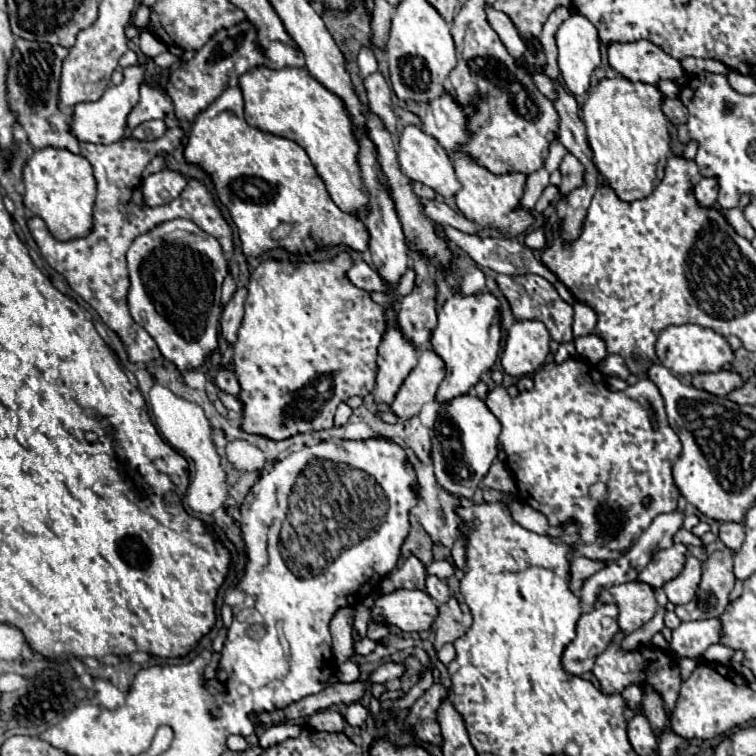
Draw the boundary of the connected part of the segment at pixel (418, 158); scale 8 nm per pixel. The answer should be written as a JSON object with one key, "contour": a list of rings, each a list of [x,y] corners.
{"contour":[[[409,124],[405,126],[405,130],[399,136],[399,146],[397,146],[397,158],[399,158],[399,168],[405,176],[409,176],[413,182],[419,180],[425,186],[431,186],[437,194],[449,198],[455,196],[459,190],[459,180],[455,176],[453,170],[453,162],[447,156],[447,152],[443,150],[443,146],[439,146],[439,142],[435,142],[435,138],[427,136],[421,128]]]}

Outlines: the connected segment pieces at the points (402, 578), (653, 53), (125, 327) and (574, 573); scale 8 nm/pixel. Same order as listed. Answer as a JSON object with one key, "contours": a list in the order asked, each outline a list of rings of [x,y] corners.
{"contours":[[[[409,556],[397,572],[391,572],[381,582],[379,594],[389,594],[401,588],[419,588],[419,590],[425,588],[425,566],[417,556]]],[[[649,40],[609,44],[609,64],[631,82],[657,84],[659,80],[671,80],[681,88],[687,80],[681,62]]],[[[171,128],[165,132],[163,138],[153,140],[153,142],[139,142],[133,138],[123,138],[115,144],[109,144],[109,146],[79,142],[81,156],[85,156],[91,162],[91,166],[95,170],[95,180],[97,180],[97,200],[95,200],[95,212],[93,212],[95,228],[93,228],[93,232],[85,238],[69,240],[67,244],[63,244],[63,242],[57,242],[49,234],[45,222],[39,216],[31,216],[27,220],[29,232],[31,232],[33,240],[37,242],[41,256],[49,262],[51,268],[55,268],[69,282],[69,286],[85,302],[89,302],[97,310],[101,320],[121,338],[123,346],[127,348],[129,360],[133,364],[153,362],[161,356],[161,352],[159,352],[155,340],[147,334],[147,330],[141,328],[131,318],[131,314],[127,310],[129,274],[127,274],[125,252],[131,246],[131,242],[137,236],[151,232],[155,226],[159,226],[167,220],[187,218],[187,220],[195,222],[201,230],[205,230],[207,234],[217,238],[217,242],[221,244],[225,254],[233,254],[231,226],[221,216],[219,206],[215,204],[213,196],[209,194],[209,190],[205,188],[205,184],[201,180],[189,180],[187,188],[179,194],[179,198],[175,198],[173,202],[169,202],[165,206],[155,206],[155,208],[143,206],[143,190],[141,190],[143,168],[159,152],[173,152],[181,144],[183,136],[185,136],[183,128]]],[[[573,556],[571,558],[571,590],[579,592],[583,582],[593,576],[595,572],[599,572],[605,566],[605,562],[599,560],[589,560],[583,556]]]]}

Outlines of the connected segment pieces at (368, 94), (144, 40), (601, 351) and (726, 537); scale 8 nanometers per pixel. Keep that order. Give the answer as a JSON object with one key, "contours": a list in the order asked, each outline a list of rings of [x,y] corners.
{"contours":[[[[375,72],[363,78],[363,90],[365,90],[365,100],[369,110],[377,114],[383,120],[383,126],[391,132],[391,136],[397,138],[397,130],[395,130],[397,116],[393,114],[393,108],[391,108],[391,88],[383,78],[383,74]]],[[[145,30],[141,34],[141,50],[145,56],[159,56],[159,54],[167,52],[167,44],[159,42],[159,38],[155,38],[155,34]]],[[[597,334],[579,336],[575,340],[575,350],[577,350],[577,356],[579,358],[583,358],[585,362],[591,362],[591,364],[599,364],[607,356],[605,342]]],[[[723,522],[723,524],[719,526],[719,538],[721,538],[721,542],[723,542],[731,552],[737,552],[739,546],[743,544],[743,538],[745,538],[743,524],[739,524],[739,522]]]]}

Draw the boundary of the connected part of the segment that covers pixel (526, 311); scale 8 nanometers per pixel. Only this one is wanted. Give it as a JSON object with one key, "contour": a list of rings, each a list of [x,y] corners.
{"contour":[[[499,274],[497,276],[497,284],[501,288],[501,292],[505,294],[505,298],[509,300],[511,304],[511,310],[513,310],[513,316],[519,318],[519,320],[539,320],[547,326],[551,338],[561,344],[564,342],[571,342],[573,338],[573,306],[567,304],[555,290],[555,286],[551,282],[547,282],[545,278],[541,276],[535,276],[535,274],[525,274],[525,276],[505,276],[505,274]]]}

